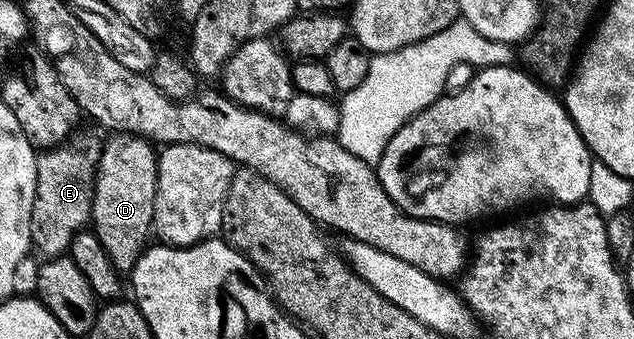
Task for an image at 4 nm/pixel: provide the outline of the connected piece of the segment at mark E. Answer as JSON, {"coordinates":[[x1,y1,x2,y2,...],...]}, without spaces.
{"coordinates":[[86,134,83,138,71,137,60,146,43,149,38,154,36,164,36,200,32,204,32,228,30,240,33,249,46,258,57,258,69,251,74,235,89,223,94,195,94,177,98,171,98,161,102,155,102,142]]}

